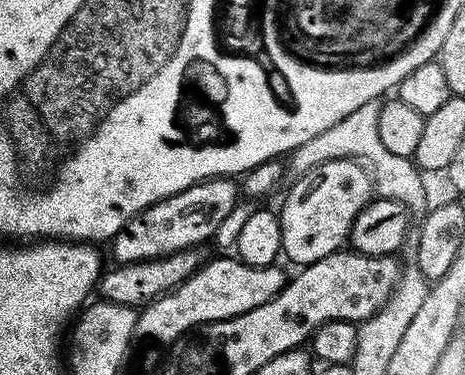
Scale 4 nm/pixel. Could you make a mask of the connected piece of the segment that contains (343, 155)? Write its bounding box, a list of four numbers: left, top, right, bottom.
[290,101,427,214]

